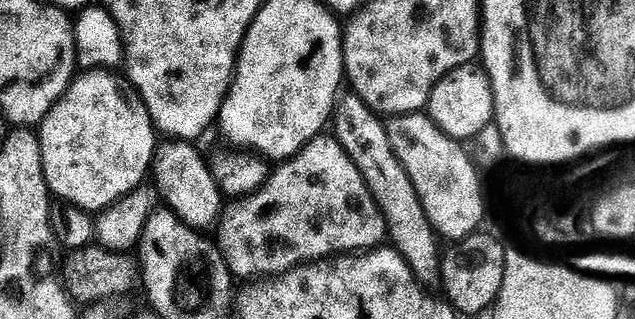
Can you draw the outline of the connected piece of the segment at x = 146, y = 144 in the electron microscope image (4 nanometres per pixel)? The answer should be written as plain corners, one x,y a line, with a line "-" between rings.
107,70
80,73
37,132
45,180
52,195
68,206
76,206
88,212
102,212
114,202
121,201
126,194
139,189
144,185
146,178
143,177
146,174
148,177
155,160
157,149
155,124
151,121
149,112
138,94
128,89
122,77
119,79
114,78
115,76

